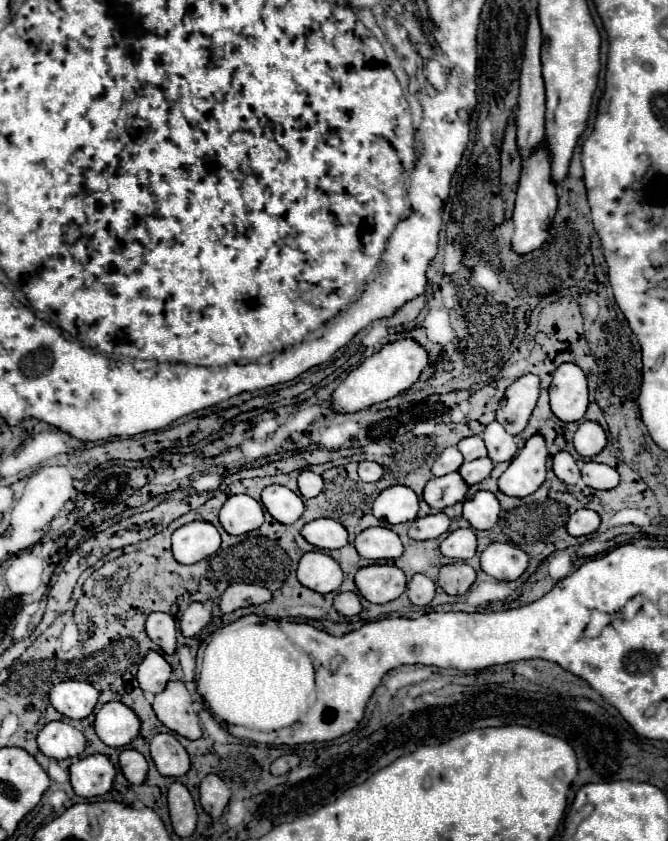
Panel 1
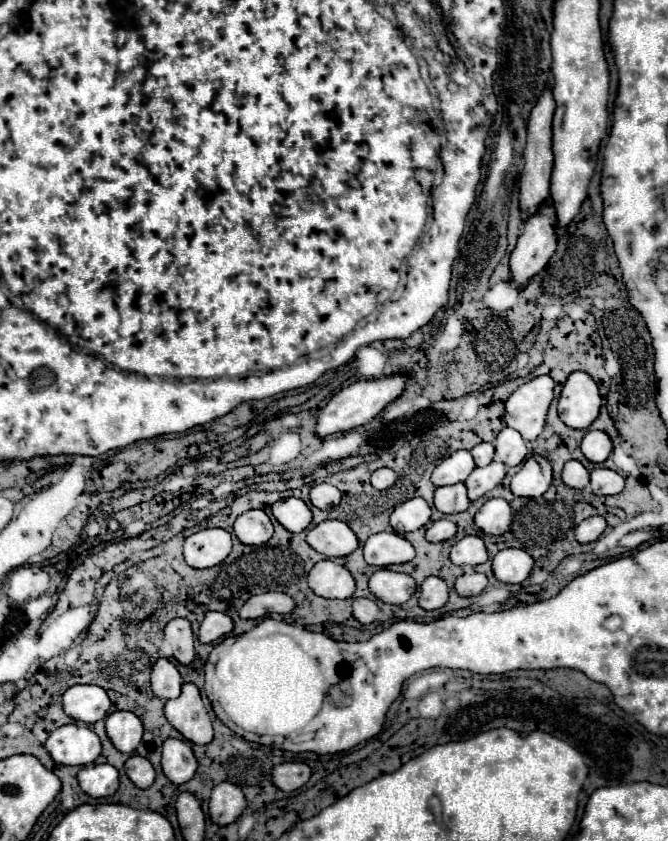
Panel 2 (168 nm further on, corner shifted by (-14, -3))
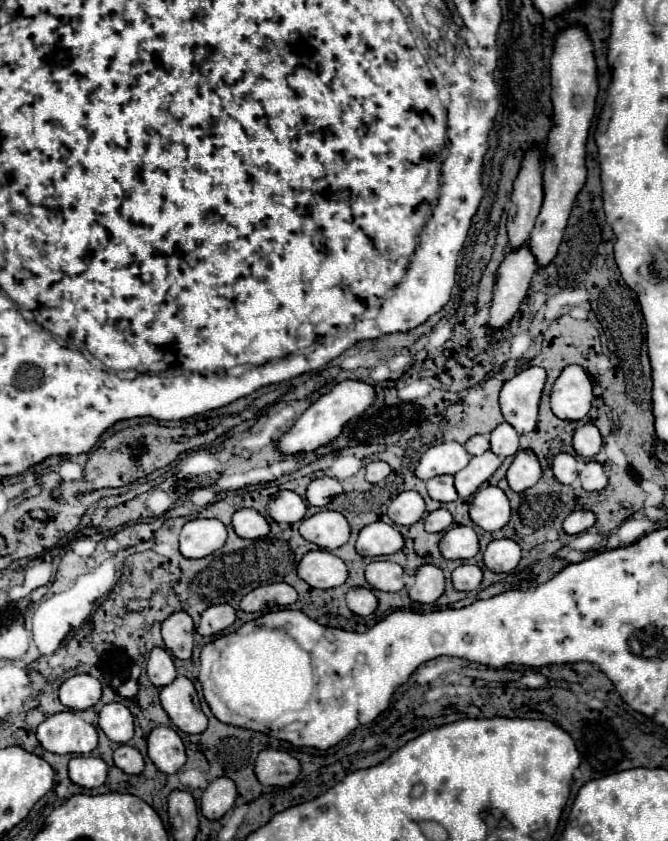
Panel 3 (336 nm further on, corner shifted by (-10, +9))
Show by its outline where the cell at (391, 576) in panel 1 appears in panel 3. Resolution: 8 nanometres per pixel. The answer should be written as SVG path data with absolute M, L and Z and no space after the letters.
M372 561L366 565L366 581L378 591L400 591L406 585L406 575L396 563Z

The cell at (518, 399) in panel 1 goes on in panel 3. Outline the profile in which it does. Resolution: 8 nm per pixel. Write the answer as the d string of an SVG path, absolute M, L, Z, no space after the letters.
M528 367L506 381L500 391L500 409L504 421L510 423L520 435L530 433L536 425L544 383L546 371L542 367Z

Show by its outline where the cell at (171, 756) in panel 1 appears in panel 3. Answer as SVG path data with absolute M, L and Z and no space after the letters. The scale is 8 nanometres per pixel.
M154 727L150 731L148 757L162 773L176 773L186 763L186 751L182 739L170 727Z

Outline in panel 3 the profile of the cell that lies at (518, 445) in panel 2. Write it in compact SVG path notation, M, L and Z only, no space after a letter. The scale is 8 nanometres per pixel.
M500 423L490 435L490 449L502 459L508 457L508 455L516 455L516 451L518 451L518 433L516 433L516 429L508 423Z

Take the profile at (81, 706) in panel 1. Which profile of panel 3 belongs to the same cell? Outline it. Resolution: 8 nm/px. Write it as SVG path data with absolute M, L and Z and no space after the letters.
M74 675L60 685L60 701L72 711L90 709L100 701L102 687L98 679L90 675Z

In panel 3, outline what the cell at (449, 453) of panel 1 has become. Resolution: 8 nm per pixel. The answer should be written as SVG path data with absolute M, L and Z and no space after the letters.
M440 443L430 447L416 465L416 477L428 481L436 475L456 475L470 461L464 445L460 443Z

